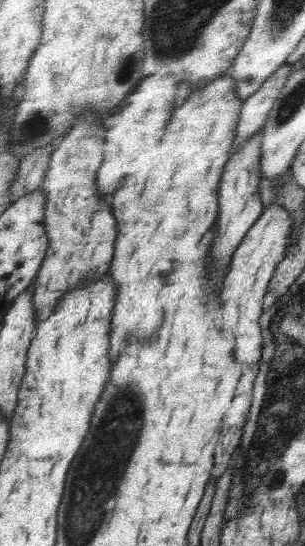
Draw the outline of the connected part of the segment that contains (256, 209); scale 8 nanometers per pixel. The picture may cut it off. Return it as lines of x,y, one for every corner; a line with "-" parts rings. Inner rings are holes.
262,131
245,140
240,148
230,155
230,159
225,165
224,174
218,187
219,223
217,223
217,227
219,227
219,241
215,243
215,263
213,263
215,265
215,277
211,275
208,278
223,278
228,273
229,263
231,263
235,251
238,250
239,243
243,242
253,223
261,217
263,210
265,210
265,203
260,195
260,184
264,181
260,159
262,159

